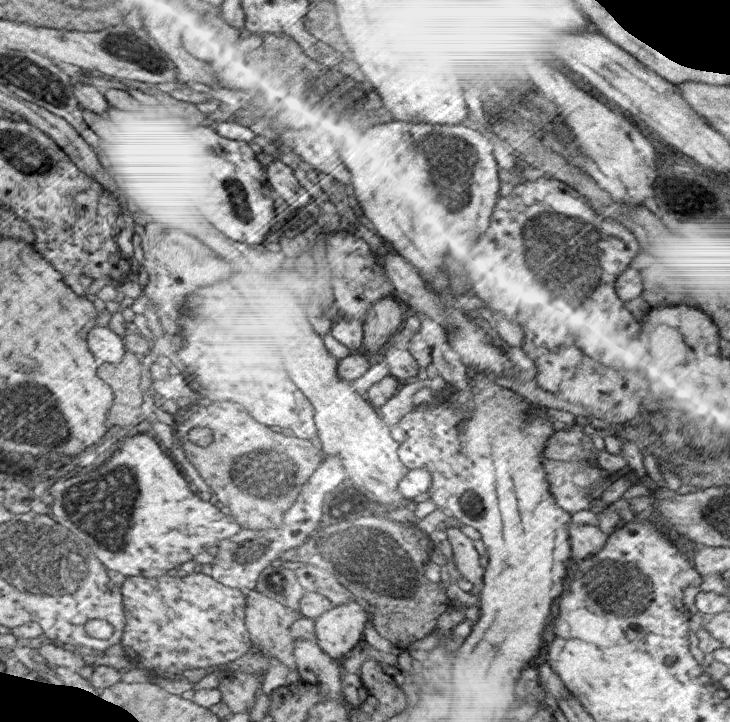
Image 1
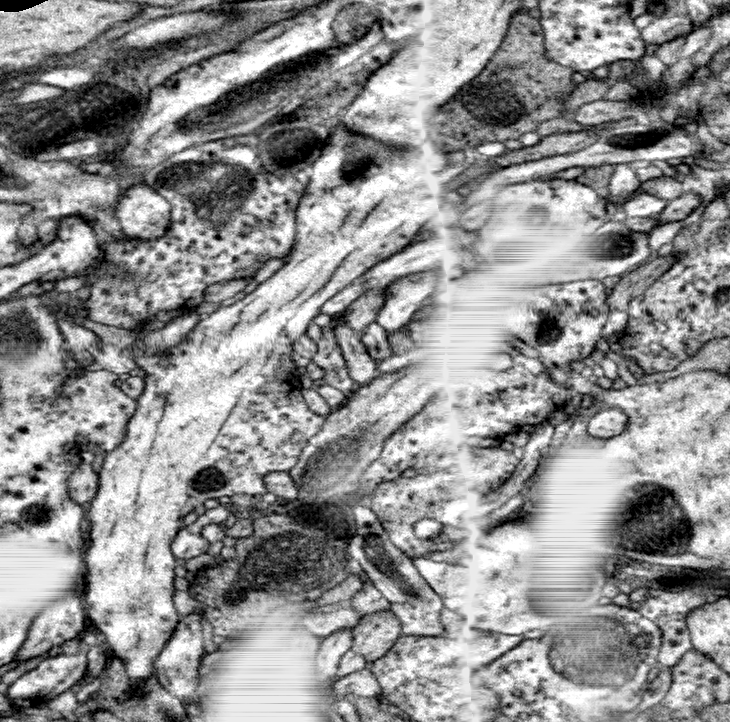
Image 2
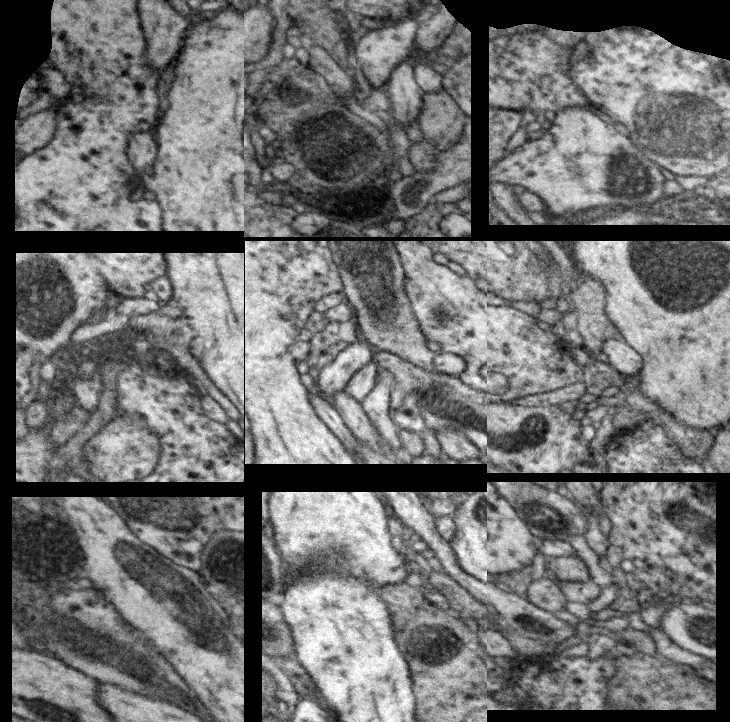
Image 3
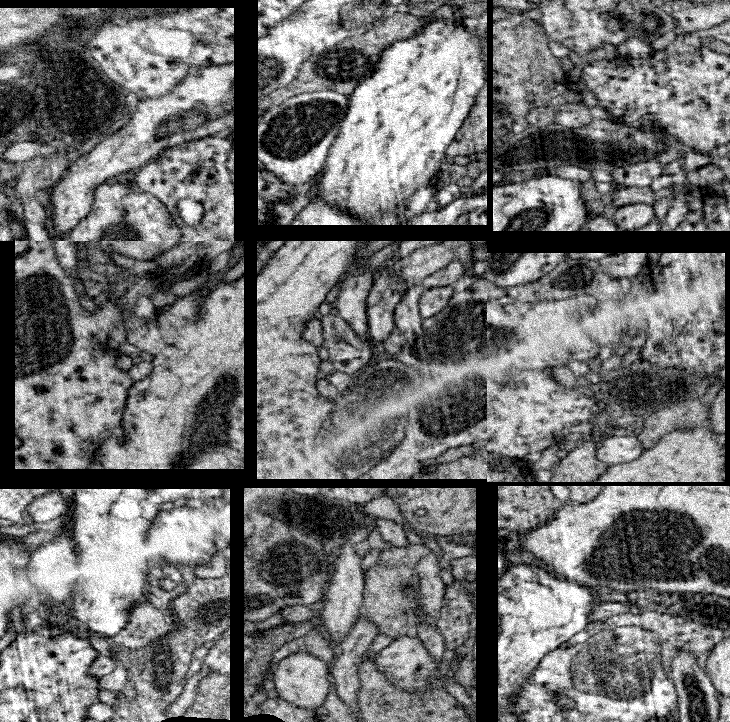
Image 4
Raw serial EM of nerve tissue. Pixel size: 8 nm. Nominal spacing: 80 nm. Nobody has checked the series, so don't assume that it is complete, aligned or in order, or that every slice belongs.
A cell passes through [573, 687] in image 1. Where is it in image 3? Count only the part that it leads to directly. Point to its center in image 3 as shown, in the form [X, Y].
[72, 222]

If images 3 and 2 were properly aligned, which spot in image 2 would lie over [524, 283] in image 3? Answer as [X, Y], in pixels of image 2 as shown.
[495, 464]

